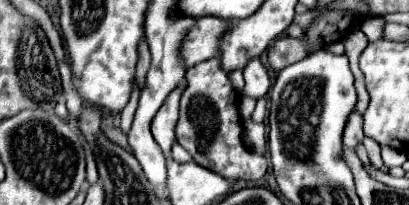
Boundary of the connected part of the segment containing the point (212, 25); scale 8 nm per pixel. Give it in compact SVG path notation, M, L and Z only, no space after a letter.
M198 18L196 24L188 30L188 36L184 36L184 44L180 44L180 56L184 56L184 66L192 68L192 66L216 56L220 36L226 32L228 26L230 26L230 22L220 20L220 18Z

